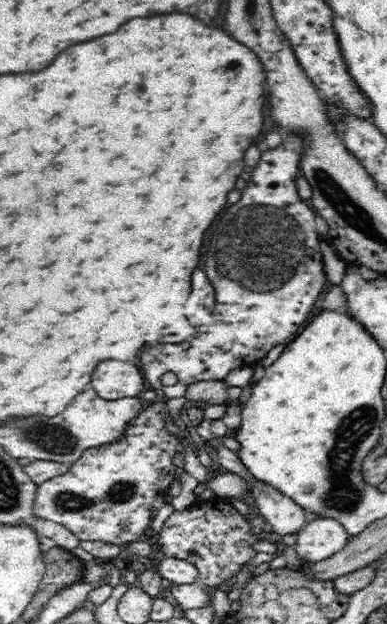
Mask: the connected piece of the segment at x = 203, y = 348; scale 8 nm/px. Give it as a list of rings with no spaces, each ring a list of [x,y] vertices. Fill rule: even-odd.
[[[292,134],[288,136],[281,147],[266,149],[266,151],[262,153],[260,163],[254,167],[254,171],[252,171],[252,175],[250,175],[250,179],[248,179],[248,185],[246,185],[246,189],[242,191],[240,201],[234,203],[234,205],[228,209],[228,213],[226,213],[226,209],[224,209],[224,213],[216,219],[216,227],[214,227],[214,231],[212,231],[212,241],[210,241],[208,251],[206,251],[206,259],[208,259],[208,261],[204,263],[204,273],[208,275],[210,283],[212,283],[214,289],[216,289],[216,307],[214,307],[214,311],[212,311],[210,317],[212,325],[200,324],[196,335],[188,337],[186,341],[180,343],[158,343],[156,347],[150,347],[150,349],[142,351],[142,355],[140,355],[140,367],[142,368],[140,371],[142,371],[143,378],[146,380],[147,387],[155,391],[163,391],[168,400],[174,399],[174,397],[184,397],[184,395],[186,395],[186,385],[190,385],[190,383],[196,383],[197,381],[218,381],[226,377],[233,369],[262,365],[261,361],[266,357],[268,351],[270,351],[272,347],[284,343],[290,335],[294,335],[296,329],[298,329],[298,325],[302,325],[302,323],[306,321],[314,309],[314,306],[318,303],[318,297],[320,297],[320,294],[323,292],[322,289],[324,289],[324,283],[326,283],[327,277],[324,261],[321,257],[322,243],[318,238],[318,230],[316,230],[316,223],[314,222],[317,213],[314,213],[310,205],[304,203],[304,199],[298,196],[298,187],[296,186],[296,178],[302,175],[300,171],[302,151],[304,151],[304,148],[302,148],[302,136],[292,136]],[[168,371],[172,371],[172,373],[176,373],[178,376],[178,383],[175,385],[166,386],[160,382],[160,377],[162,377],[164,373],[168,373]]]

